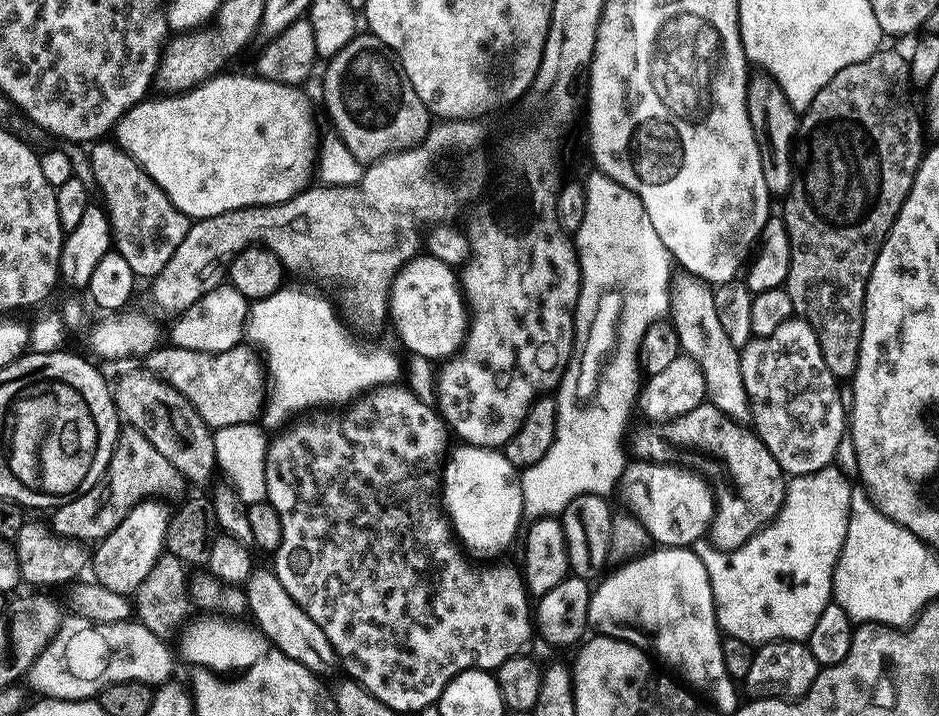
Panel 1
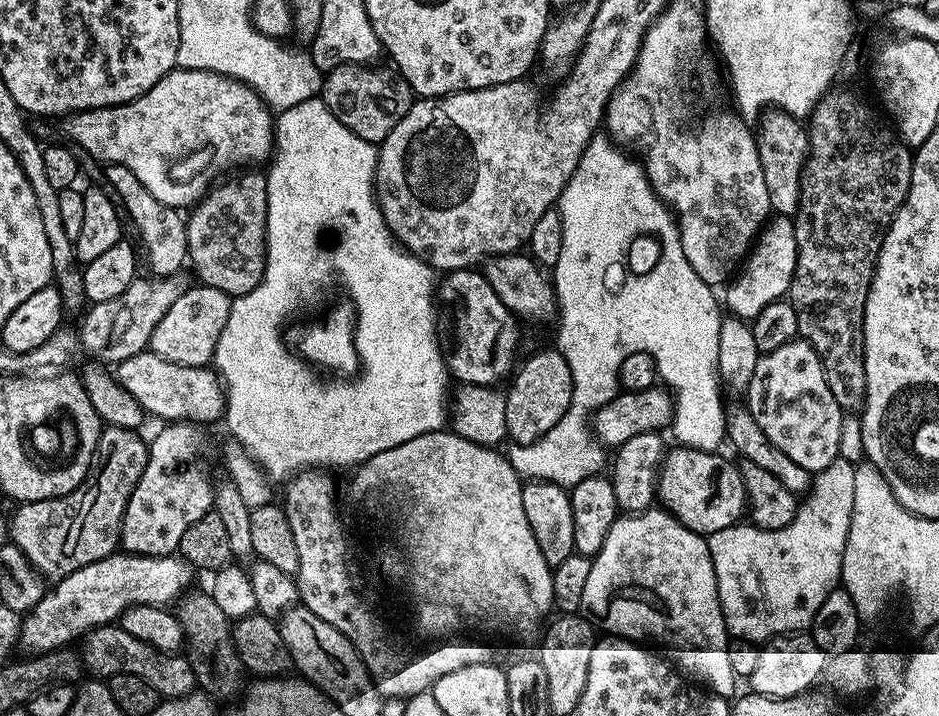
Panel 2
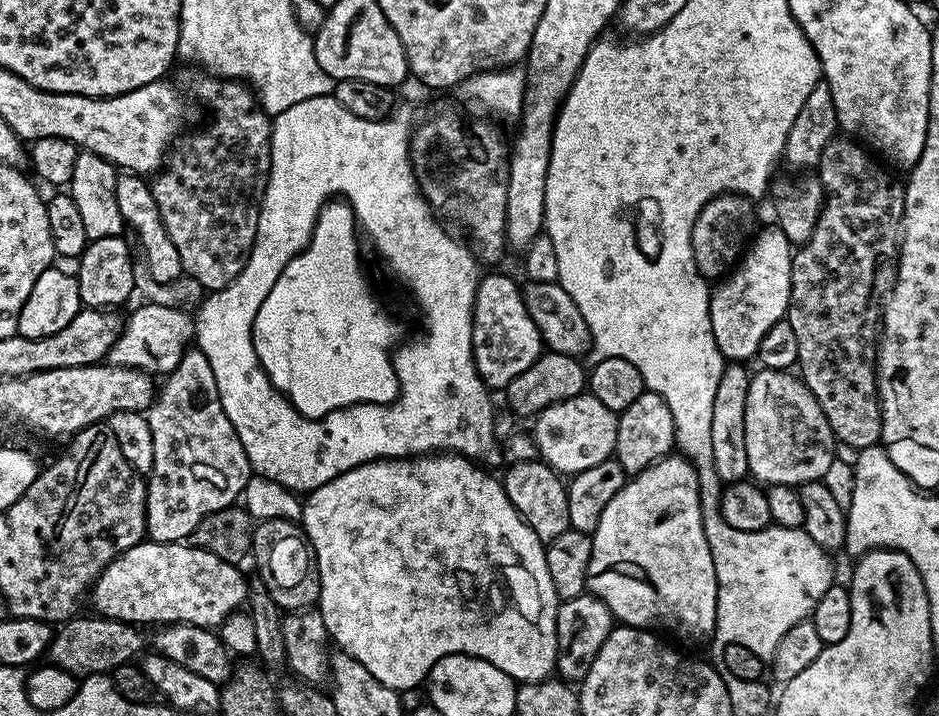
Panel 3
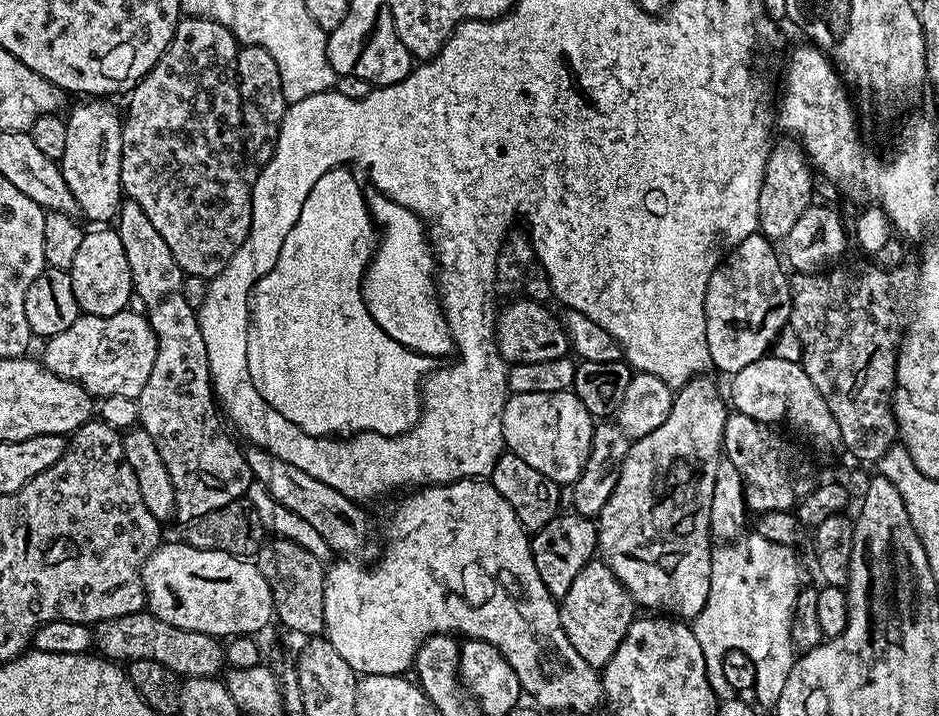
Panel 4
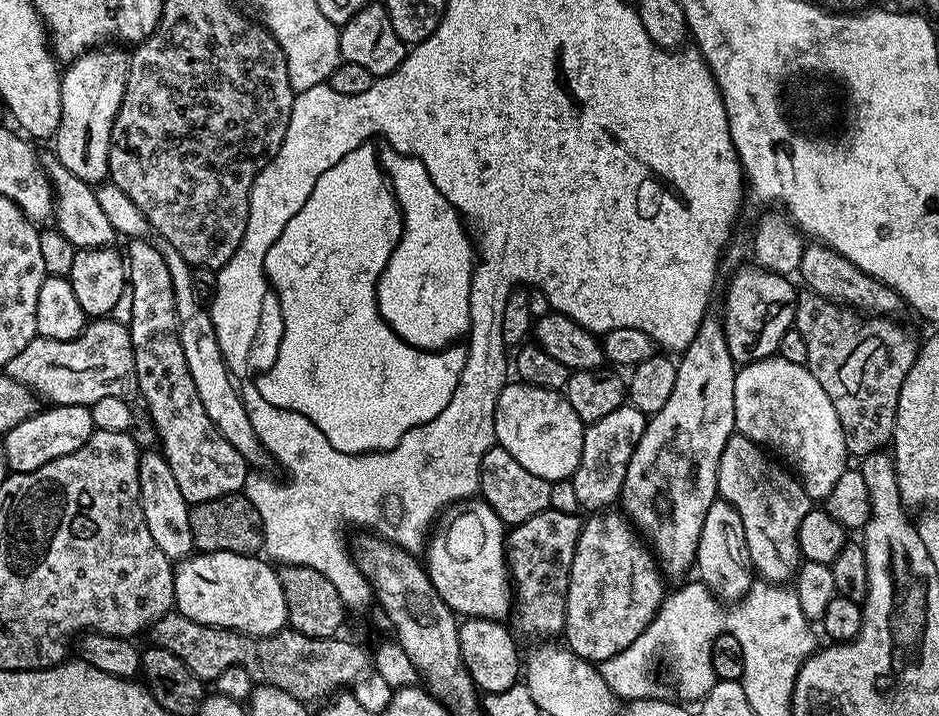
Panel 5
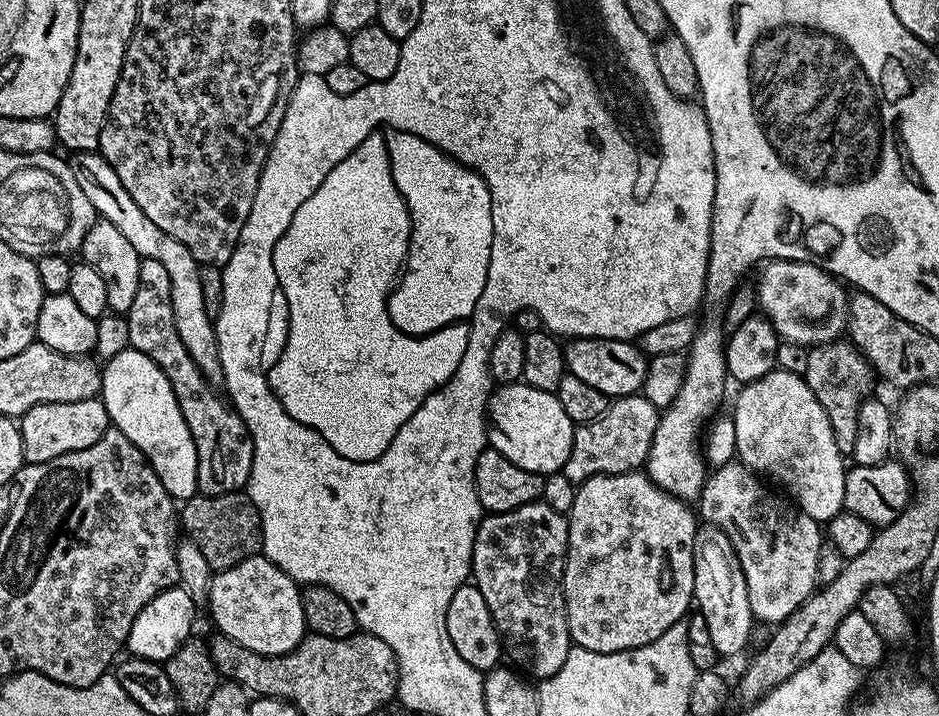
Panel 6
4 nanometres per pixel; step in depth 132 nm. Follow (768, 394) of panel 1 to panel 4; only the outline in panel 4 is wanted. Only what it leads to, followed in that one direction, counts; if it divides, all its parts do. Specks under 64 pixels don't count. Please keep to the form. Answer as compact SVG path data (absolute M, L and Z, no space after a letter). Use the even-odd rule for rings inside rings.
M729 411L724 427L723 455L738 470L744 483L744 502L753 513L786 512L795 509L801 498L818 483L808 456L800 448L784 448L767 424L751 420L746 414Z

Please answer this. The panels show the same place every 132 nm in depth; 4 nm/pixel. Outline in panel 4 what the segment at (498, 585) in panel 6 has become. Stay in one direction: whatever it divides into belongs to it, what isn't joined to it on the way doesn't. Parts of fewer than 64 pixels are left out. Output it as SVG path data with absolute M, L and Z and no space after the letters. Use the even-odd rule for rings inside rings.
M568 510L539 528L530 543L534 566L538 566L538 578L542 578L546 590L553 598L563 598L566 590L570 590L574 583L574 578L582 574L582 566L586 566L597 555L598 524L591 516L578 516Z

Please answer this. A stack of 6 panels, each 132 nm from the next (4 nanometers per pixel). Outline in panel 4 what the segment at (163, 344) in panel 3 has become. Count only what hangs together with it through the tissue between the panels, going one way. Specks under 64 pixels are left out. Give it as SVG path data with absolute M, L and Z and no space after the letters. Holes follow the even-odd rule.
M125 310L109 316L85 316L83 314L77 316L73 324L66 326L66 330L62 330L62 334L54 334L43 341L42 363L44 367L70 382L81 384L94 398L121 396L124 400L135 401L142 394L142 386L146 386L146 378L150 378L150 370L154 370L156 335L147 315L132 311Z

